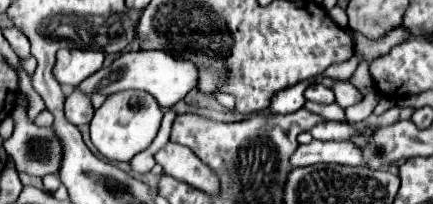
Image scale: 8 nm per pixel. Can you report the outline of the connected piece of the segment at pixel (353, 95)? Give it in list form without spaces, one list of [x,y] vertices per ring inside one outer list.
[[[334,82],[332,84],[332,90],[336,94],[336,104],[342,106],[342,108],[348,108],[348,106],[354,106],[358,104],[364,96],[360,94],[358,88],[354,88],[350,82]]]

